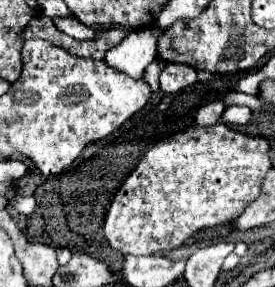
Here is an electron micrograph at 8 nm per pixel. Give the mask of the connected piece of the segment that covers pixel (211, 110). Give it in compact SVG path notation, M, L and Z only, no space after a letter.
M212 100L212 102L198 108L196 122L198 124L216 124L220 120L224 108L226 108L226 104L222 100Z

